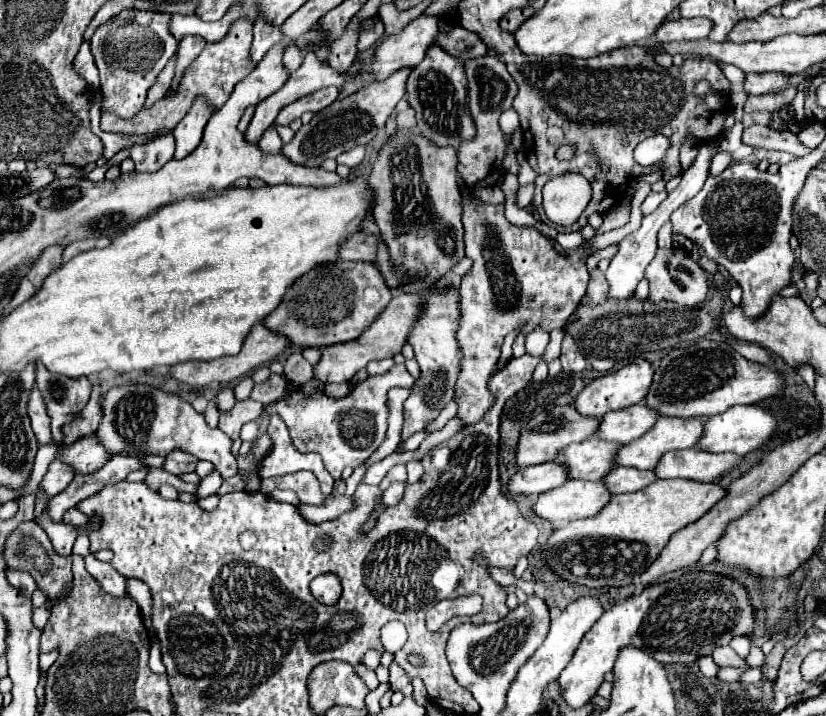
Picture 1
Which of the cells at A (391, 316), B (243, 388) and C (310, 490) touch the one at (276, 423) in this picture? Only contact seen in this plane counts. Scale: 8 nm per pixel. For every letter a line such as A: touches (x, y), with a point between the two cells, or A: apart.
A: apart
B: apart
C: touches (298, 471)

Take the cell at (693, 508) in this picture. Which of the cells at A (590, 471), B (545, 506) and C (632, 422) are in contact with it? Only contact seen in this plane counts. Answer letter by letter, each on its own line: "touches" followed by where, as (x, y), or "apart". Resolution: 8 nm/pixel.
A: apart
B: touches (591, 516)
C: apart

